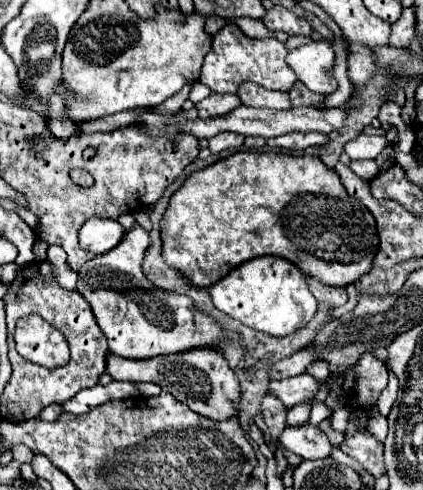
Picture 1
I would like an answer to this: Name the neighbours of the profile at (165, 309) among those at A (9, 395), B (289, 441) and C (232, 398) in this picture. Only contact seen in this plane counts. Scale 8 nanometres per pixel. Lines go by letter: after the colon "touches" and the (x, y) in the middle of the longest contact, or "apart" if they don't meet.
A: touches (94, 318)
B: apart
C: touches (160, 355)

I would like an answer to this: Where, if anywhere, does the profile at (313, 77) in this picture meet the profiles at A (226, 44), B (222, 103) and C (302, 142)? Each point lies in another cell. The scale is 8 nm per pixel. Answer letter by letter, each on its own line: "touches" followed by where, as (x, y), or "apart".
A: touches (290, 67)
B: apart
C: apart

